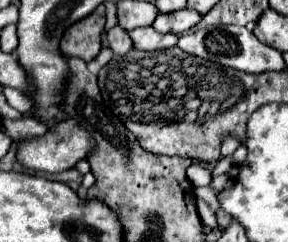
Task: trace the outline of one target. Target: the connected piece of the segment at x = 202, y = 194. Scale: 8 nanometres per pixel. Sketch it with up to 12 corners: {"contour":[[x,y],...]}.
{"contour":[[210,186],[195,188],[195,196],[205,200],[217,215],[219,204]]}

